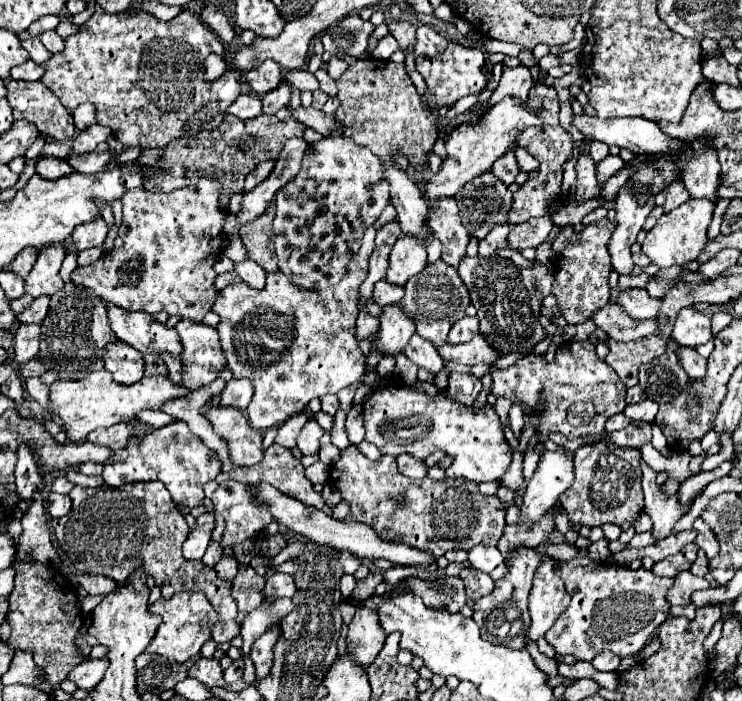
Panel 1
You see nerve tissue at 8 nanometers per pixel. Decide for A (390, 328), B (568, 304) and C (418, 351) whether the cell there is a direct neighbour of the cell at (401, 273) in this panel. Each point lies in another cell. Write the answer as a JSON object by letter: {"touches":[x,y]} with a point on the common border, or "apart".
{"A":"apart","B":"apart","C":"apart"}

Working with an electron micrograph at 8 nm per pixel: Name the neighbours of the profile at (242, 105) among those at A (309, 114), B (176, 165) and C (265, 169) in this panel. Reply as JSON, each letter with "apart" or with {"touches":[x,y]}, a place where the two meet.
{"A":"apart","B":{"touches":[242,119]},"C":"apart"}

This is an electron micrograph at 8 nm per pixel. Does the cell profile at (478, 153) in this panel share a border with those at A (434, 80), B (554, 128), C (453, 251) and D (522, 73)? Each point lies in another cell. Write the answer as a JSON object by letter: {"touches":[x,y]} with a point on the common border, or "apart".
{"A":"apart","B":{"touches":[529,127]},"C":{"touches":[441,198]},"D":{"touches":[500,101]}}

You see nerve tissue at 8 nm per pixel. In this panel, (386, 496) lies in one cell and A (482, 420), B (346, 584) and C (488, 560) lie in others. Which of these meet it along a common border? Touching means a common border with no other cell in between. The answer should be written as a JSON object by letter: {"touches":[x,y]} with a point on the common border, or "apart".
{"A":{"touches":[463,478]},"B":"apart","C":{"touches":[482,544]}}

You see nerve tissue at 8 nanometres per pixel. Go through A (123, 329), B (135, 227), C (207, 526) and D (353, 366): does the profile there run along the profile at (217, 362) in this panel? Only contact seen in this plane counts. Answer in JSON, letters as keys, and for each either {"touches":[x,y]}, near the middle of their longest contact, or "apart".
{"A":{"touches":[180,341]},"B":{"touches":[193,320]},"C":"apart","D":{"touches":[221,347]}}

